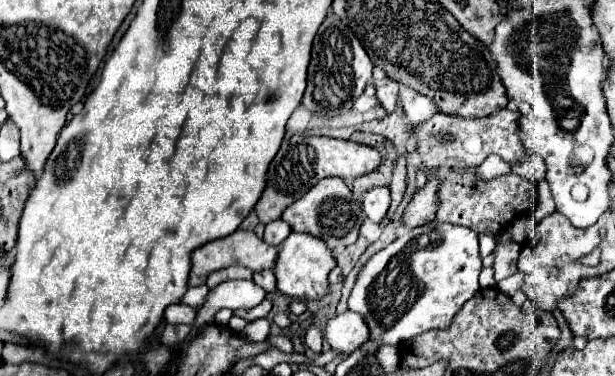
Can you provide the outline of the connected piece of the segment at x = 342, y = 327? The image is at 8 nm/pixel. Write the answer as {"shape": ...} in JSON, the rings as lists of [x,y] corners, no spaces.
{"shape":[[[347,310],[329,320],[329,324],[325,328],[325,338],[333,350],[351,354],[361,344],[369,342],[371,336],[369,336],[369,328],[367,328],[363,316]]]}

